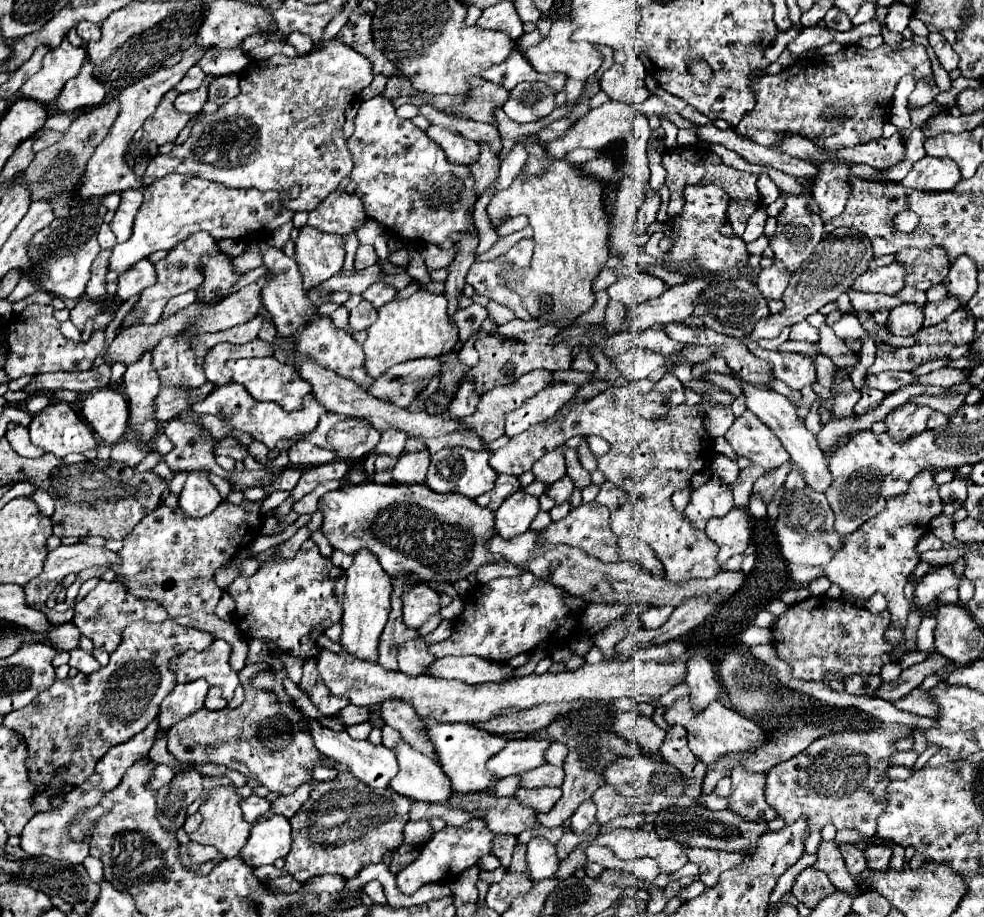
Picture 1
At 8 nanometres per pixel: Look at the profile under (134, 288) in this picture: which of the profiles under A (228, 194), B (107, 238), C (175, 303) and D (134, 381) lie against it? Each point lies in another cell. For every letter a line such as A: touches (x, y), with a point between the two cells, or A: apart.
A: touches (134, 264)
B: apart
C: apart
D: apart

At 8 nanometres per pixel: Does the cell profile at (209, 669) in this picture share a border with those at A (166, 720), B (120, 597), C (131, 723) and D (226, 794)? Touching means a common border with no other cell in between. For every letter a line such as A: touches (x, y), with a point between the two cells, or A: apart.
A: touches (196, 680)
B: apart
C: touches (181, 653)
D: apart

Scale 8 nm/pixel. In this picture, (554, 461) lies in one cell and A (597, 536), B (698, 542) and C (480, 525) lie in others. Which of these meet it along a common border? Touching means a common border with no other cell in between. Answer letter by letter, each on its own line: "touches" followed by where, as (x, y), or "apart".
A: apart
B: touches (542, 456)
C: apart

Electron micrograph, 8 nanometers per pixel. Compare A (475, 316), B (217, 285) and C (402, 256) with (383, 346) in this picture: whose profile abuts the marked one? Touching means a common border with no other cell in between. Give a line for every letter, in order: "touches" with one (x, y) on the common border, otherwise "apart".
A: touches (457, 328)
B: apart
C: apart

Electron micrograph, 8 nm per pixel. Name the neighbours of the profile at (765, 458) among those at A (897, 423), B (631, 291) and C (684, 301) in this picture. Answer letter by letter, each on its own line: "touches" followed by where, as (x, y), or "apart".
A: apart
B: apart
C: apart

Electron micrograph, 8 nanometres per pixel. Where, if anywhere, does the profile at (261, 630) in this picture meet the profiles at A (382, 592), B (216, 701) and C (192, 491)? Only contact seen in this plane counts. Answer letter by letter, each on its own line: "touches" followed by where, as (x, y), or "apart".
A: touches (342, 596)
B: apart
C: apart

